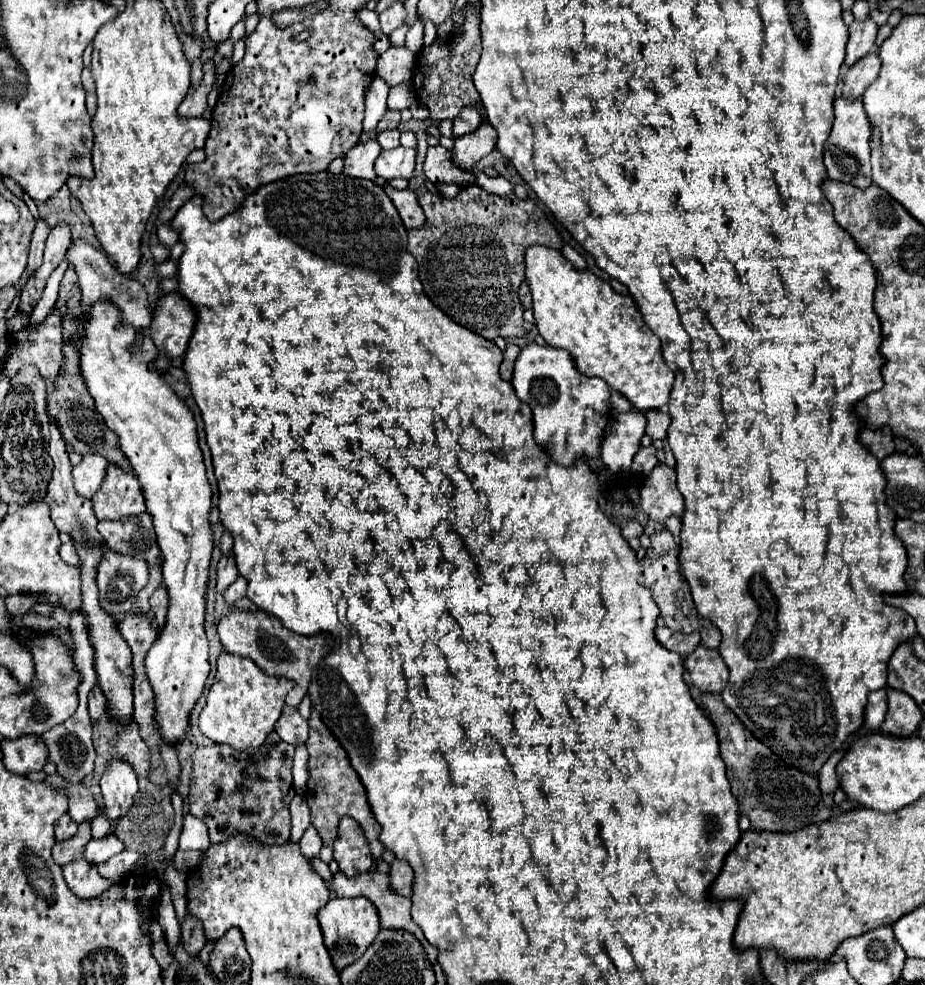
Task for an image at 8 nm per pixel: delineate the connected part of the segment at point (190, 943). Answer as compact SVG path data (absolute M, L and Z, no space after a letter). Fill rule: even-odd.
M185 915L185 921L181 923L181 933L183 933L183 941L185 941L185 949L187 953L191 953L193 957L199 953L199 949L205 945L207 937L203 931L203 925L197 917L193 915Z

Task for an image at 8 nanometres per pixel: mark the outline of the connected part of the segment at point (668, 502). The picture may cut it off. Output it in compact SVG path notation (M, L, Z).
M657 465L641 487L641 509L655 521L683 515L683 495L675 485L675 469Z

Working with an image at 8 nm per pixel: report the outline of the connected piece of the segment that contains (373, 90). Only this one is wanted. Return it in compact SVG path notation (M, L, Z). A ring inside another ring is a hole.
M373 77L365 93L363 131L371 133L377 127L377 123L383 119L383 115L387 113L387 95L389 95L389 85L383 79Z

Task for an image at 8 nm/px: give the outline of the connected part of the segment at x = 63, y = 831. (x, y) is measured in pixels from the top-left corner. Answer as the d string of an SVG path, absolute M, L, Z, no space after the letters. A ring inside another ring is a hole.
M65 813L65 815L57 821L57 825L55 825L55 839L57 839L57 841L71 839L71 837L75 835L75 827L77 827L77 823Z

